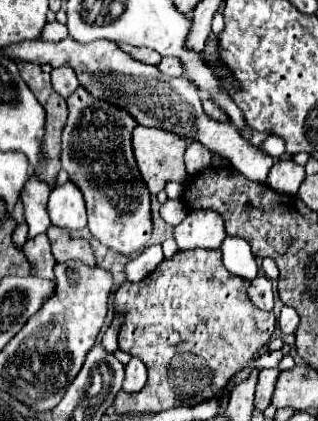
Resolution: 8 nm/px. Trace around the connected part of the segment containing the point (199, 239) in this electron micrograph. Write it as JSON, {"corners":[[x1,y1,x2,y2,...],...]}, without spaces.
{"corners":[[195,211,175,225,175,241,179,249,219,249,225,239,223,219,215,211]]}

